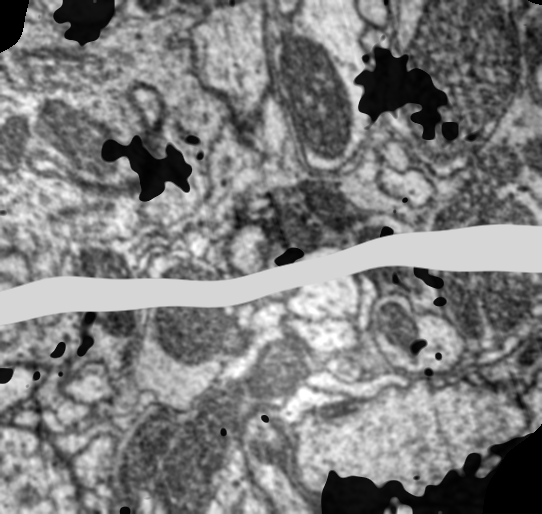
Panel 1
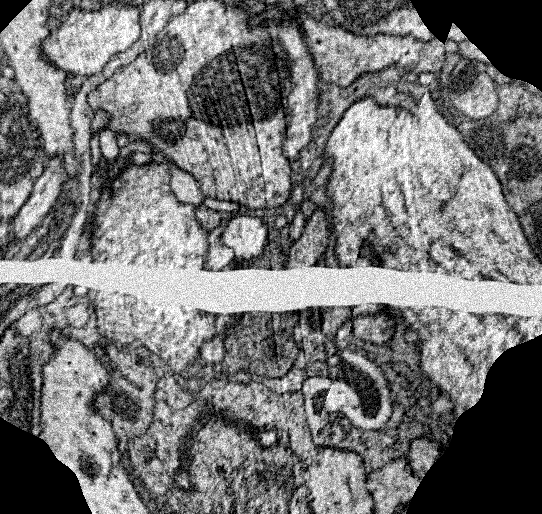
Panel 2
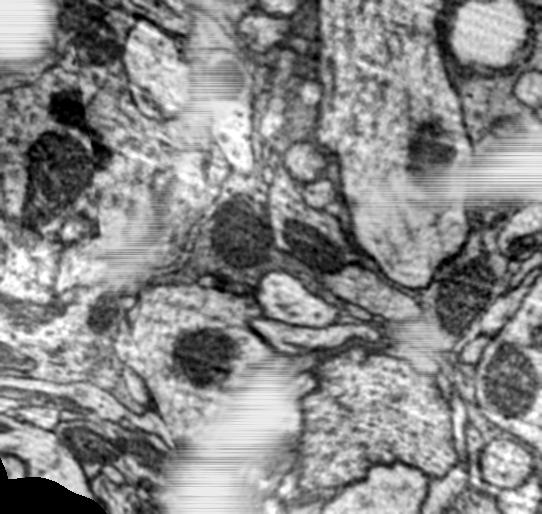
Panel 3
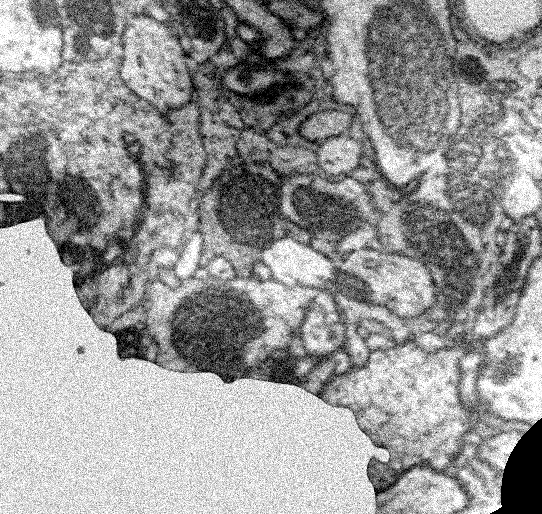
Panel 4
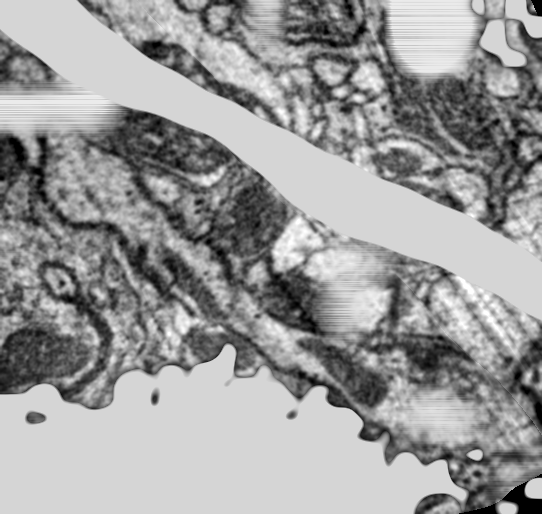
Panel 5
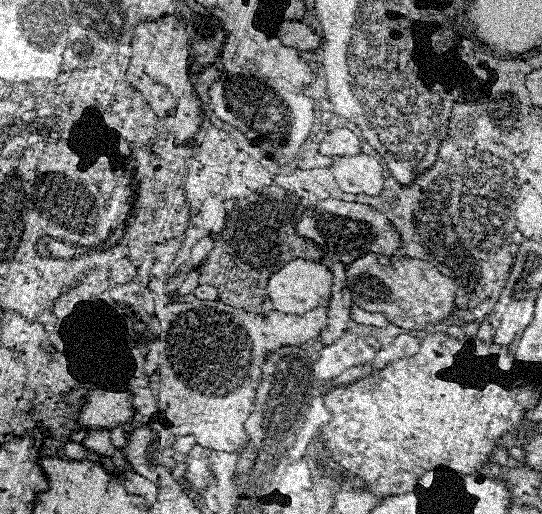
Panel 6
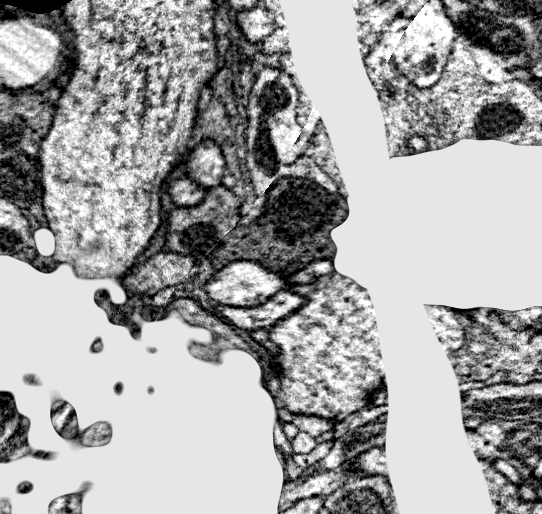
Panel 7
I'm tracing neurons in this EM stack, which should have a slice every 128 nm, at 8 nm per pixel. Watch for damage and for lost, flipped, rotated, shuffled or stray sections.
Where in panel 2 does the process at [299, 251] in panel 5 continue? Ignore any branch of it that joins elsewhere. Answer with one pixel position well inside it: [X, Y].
[246, 236]

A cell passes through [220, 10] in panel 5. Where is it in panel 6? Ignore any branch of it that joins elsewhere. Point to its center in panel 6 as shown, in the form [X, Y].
[296, 35]

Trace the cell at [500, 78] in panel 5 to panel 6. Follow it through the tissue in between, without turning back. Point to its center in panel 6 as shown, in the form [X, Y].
[532, 219]

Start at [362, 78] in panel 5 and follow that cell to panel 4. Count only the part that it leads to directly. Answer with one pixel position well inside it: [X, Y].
[339, 156]

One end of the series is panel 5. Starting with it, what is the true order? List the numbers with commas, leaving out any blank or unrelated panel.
5, 1, 6, 4, 3, 7, 2

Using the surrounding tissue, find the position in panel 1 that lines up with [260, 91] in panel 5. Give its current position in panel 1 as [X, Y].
[359, 124]

